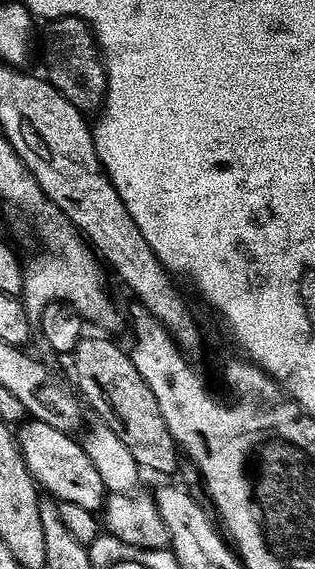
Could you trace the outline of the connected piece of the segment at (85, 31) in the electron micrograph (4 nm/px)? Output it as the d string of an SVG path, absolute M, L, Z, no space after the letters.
M79 17L48 19L43 30L43 71L46 81L82 112L96 111L104 102L107 76L92 30Z

